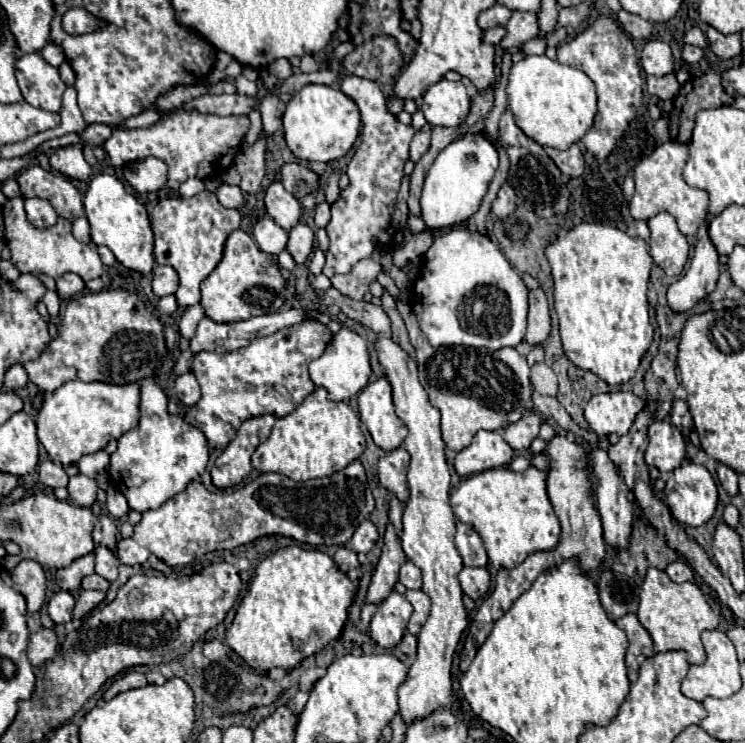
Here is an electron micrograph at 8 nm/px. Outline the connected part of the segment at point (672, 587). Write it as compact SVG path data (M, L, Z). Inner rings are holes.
M648 568L646 580L640 590L640 608L638 620L648 630L654 650L668 652L668 650L684 650L688 654L690 664L704 664L706 654L700 642L700 634L704 630L714 630L718 626L718 616L708 606L701 588L694 582L676 584L668 578L664 570Z

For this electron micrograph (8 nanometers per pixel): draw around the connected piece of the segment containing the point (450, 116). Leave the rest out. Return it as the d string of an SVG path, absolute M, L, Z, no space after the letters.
M440 80L422 98L420 110L432 126L458 126L470 108L470 98L462 82Z

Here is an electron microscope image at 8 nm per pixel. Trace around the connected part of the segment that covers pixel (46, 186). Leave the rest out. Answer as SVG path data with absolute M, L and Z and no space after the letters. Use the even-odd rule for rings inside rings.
M28 166L18 176L22 198L44 198L48 200L60 218L74 222L84 216L80 190L64 176L54 176L50 170L40 166Z

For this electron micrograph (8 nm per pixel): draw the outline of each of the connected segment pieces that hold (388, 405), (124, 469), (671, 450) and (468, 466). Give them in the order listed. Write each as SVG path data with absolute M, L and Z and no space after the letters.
M386 378L370 382L360 392L358 408L360 408L360 420L366 424L378 448L390 452L404 442L408 430L394 412L392 386L388 384Z
M154 378L142 382L140 390L140 420L118 440L118 450L110 456L112 486L128 500L130 510L156 510L176 494L180 494L192 480L198 480L208 464L210 446L206 436L190 426L182 416L168 412L168 398L156 386Z
M670 418L654 420L648 428L648 450L646 462L656 466L660 472L672 472L686 458L686 440Z
M480 430L476 432L472 444L456 454L454 468L460 476L472 476L482 470L506 466L514 456L510 444L502 438L500 432Z

